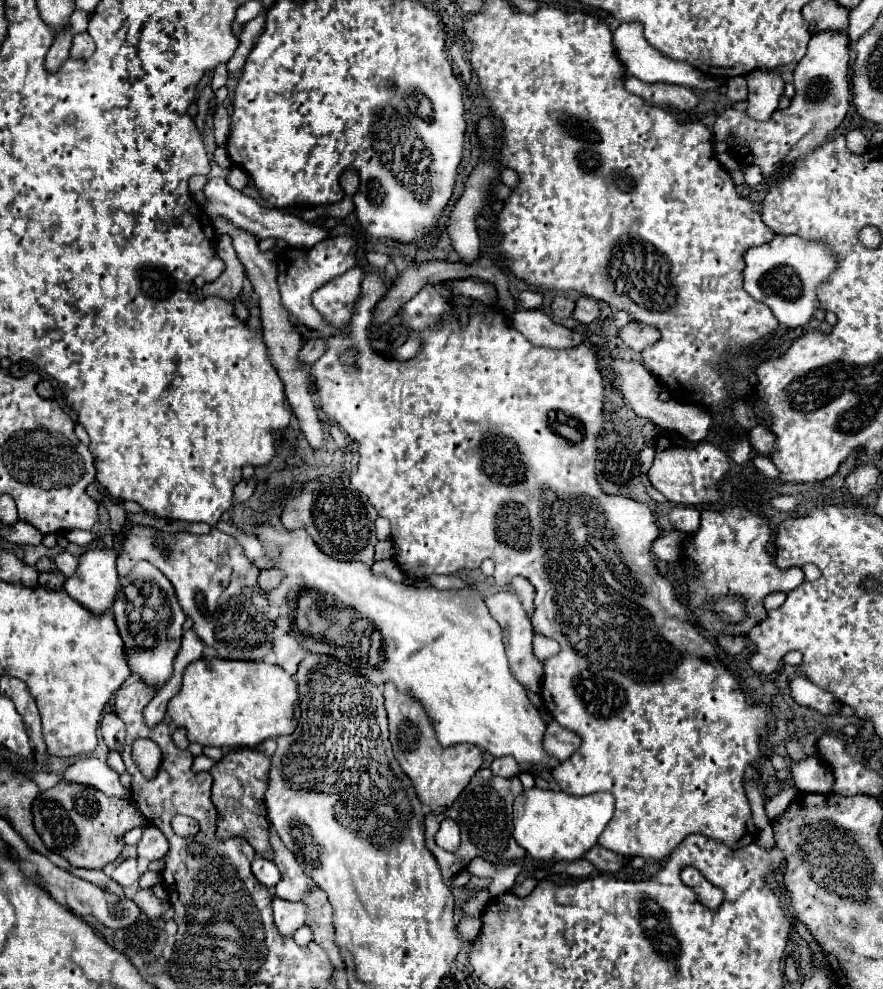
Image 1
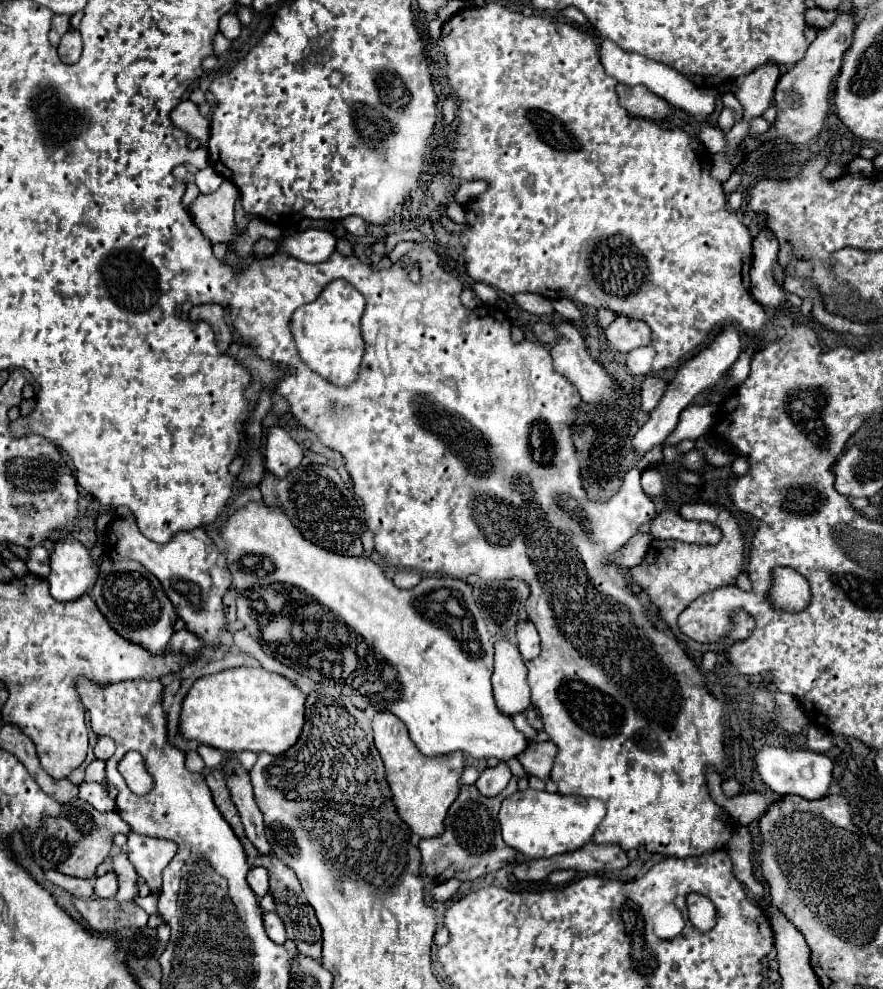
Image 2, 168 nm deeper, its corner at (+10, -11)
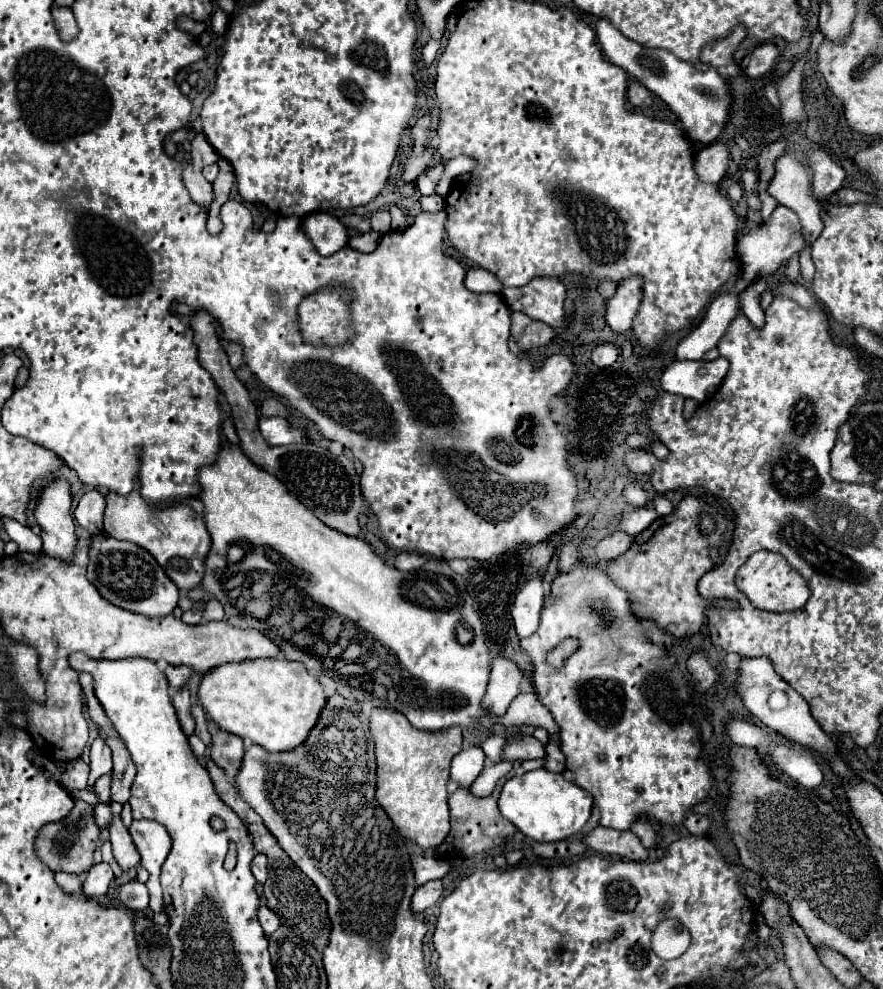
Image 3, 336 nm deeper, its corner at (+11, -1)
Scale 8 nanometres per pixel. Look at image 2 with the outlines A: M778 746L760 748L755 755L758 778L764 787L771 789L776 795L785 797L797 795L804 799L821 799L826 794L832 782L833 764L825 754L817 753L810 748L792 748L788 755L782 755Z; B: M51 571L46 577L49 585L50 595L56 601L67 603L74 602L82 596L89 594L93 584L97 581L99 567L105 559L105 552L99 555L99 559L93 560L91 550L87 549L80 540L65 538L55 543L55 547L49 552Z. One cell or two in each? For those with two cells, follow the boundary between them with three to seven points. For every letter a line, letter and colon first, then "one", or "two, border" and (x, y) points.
A: one
B: one

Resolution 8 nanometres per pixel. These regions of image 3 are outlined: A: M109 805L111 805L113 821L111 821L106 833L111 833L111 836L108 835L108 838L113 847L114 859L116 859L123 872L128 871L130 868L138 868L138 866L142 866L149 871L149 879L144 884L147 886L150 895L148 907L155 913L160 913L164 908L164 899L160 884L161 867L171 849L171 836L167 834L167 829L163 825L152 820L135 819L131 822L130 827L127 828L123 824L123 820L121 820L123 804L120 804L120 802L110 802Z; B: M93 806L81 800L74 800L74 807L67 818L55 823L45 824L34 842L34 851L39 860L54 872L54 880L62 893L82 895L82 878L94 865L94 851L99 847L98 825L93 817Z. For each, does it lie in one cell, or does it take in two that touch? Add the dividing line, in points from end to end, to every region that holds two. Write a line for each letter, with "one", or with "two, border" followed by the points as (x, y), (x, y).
A: two, border (128, 827), (132, 843), (140, 856), (140, 865)
B: two, border (54, 872), (63, 871), (79, 874), (82, 877)

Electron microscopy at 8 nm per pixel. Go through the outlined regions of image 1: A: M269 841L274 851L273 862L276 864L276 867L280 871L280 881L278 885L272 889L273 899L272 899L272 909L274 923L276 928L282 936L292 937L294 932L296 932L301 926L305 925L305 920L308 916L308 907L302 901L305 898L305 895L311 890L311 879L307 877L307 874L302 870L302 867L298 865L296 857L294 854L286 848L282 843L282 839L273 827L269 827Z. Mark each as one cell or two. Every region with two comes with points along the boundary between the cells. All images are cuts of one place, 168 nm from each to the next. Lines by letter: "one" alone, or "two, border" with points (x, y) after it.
A: two, border (273, 895), (275, 894), (283, 899), (301, 901)

